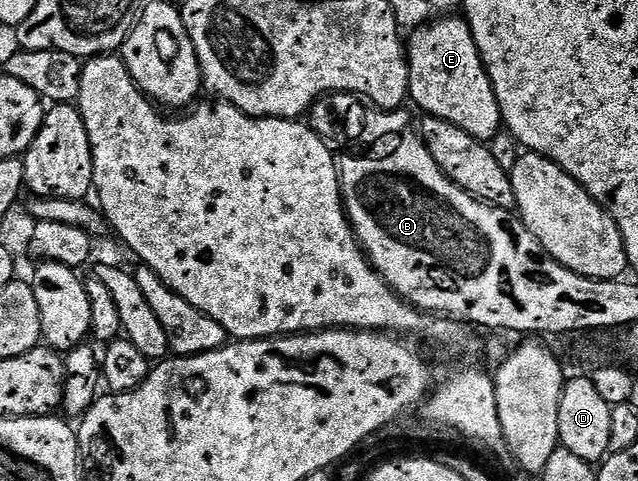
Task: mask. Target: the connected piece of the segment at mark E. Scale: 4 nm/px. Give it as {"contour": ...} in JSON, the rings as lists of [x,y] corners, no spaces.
{"contour":[[[438,16],[409,31],[406,47],[406,62],[410,65],[410,92],[409,101],[415,102],[423,111],[423,115],[440,120],[448,120],[448,124],[456,124],[468,136],[476,140],[489,143],[490,138],[503,129],[504,123],[500,104],[496,100],[496,92],[492,88],[492,80],[482,63],[480,52],[476,48],[476,40],[470,31],[470,25],[465,17],[450,18],[454,16]]]}

